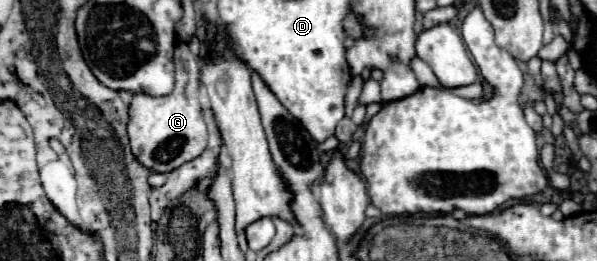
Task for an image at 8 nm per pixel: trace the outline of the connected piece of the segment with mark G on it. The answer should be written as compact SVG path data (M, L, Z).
M185 42L175 48L175 88L171 94L155 98L149 94L135 94L129 108L129 140L133 154L141 164L157 172L171 172L181 164L197 158L207 148L207 124L199 102L199 58L191 54Z

